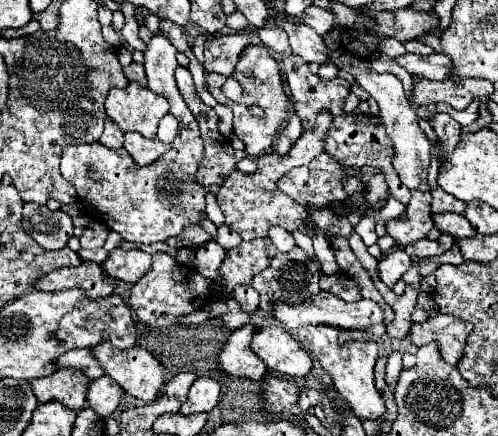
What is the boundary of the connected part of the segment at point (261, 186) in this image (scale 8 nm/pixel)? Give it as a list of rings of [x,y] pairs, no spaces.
[[[326,112],[318,114],[318,124],[314,128],[314,132],[304,132],[296,144],[292,144],[292,148],[288,150],[288,154],[278,154],[278,152],[270,152],[270,154],[262,154],[260,158],[256,158],[258,170],[252,174],[242,174],[238,170],[234,170],[224,184],[220,186],[220,190],[216,192],[216,200],[218,206],[226,218],[226,224],[236,230],[242,240],[256,240],[256,238],[268,238],[268,230],[272,226],[282,226],[284,230],[292,232],[302,232],[306,236],[314,236],[316,230],[308,228],[308,212],[304,206],[296,204],[290,200],[290,196],[286,196],[284,192],[278,190],[276,182],[290,172],[296,166],[308,164],[314,156],[324,152],[324,136],[328,132],[328,126],[332,124],[332,118]]]

